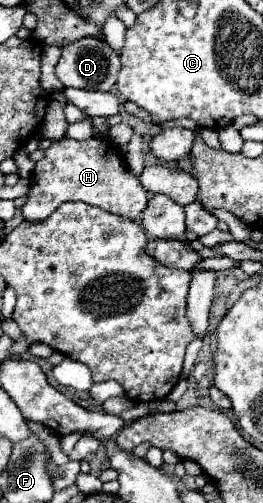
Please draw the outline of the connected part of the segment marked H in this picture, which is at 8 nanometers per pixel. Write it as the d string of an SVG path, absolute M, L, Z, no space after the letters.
M64 136L54 140L44 158L36 162L34 174L30 178L30 194L22 206L22 214L28 222L40 222L48 218L62 202L80 200L122 218L136 220L146 208L146 194L148 192L140 186L138 176L128 168L126 160L110 138L92 136L80 142Z

